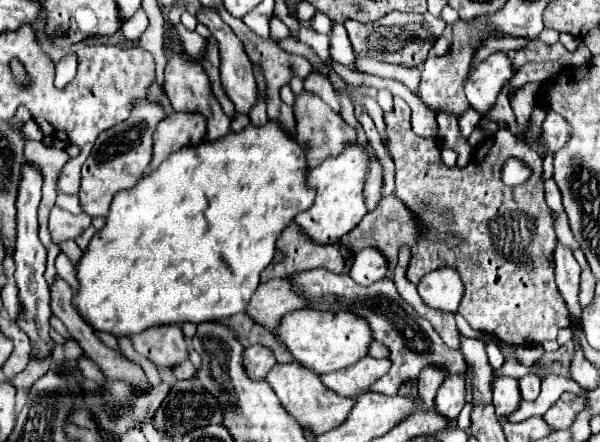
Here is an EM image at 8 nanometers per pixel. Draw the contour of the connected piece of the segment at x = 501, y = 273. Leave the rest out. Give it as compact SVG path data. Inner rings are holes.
M395 97L395 111L385 115L385 133L387 147L395 161L395 197L409 207L413 215L419 217L421 237L417 245L411 247L411 263L407 269L407 279L411 283L419 283L423 275L433 269L453 267L459 271L459 277L465 285L465 293L459 305L459 313L467 319L473 329L495 335L499 341L509 345L533 345L543 341L555 341L557 331L569 327L569 309L565 309L565 301L555 285L553 277L553 249L557 243L557 235L553 229L551 209L543 197L543 181L541 181L541 155L517 143L509 129L499 129L491 135L477 153L485 153L485 157L475 157L465 169L443 167L441 147L435 137L419 137L411 129L411 107ZM509 157L521 157L531 167L531 177L525 185L509 187L501 181L501 165ZM445 235L457 237L461 243L453 249L447 247Z

